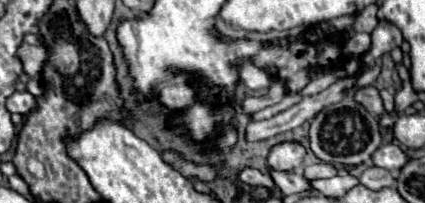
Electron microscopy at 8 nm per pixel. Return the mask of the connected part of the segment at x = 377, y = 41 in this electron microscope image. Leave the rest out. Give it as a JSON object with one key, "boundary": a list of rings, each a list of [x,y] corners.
{"boundary":[[[380,21],[378,27],[372,31],[372,45],[370,49],[366,51],[366,55],[362,57],[362,63],[364,63],[364,69],[370,69],[374,67],[376,59],[382,55],[382,53],[388,53],[396,47],[402,45],[402,33],[398,27],[394,27],[392,23],[386,23],[386,21]]]}

